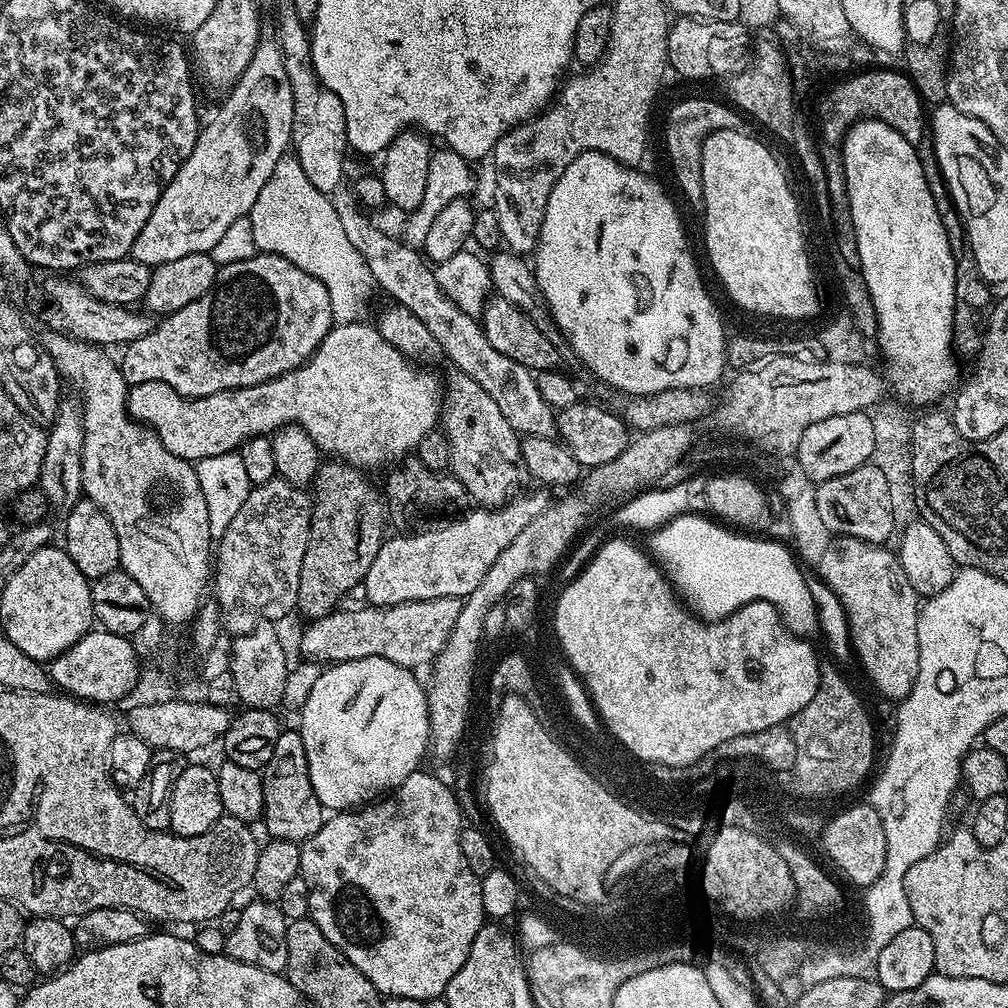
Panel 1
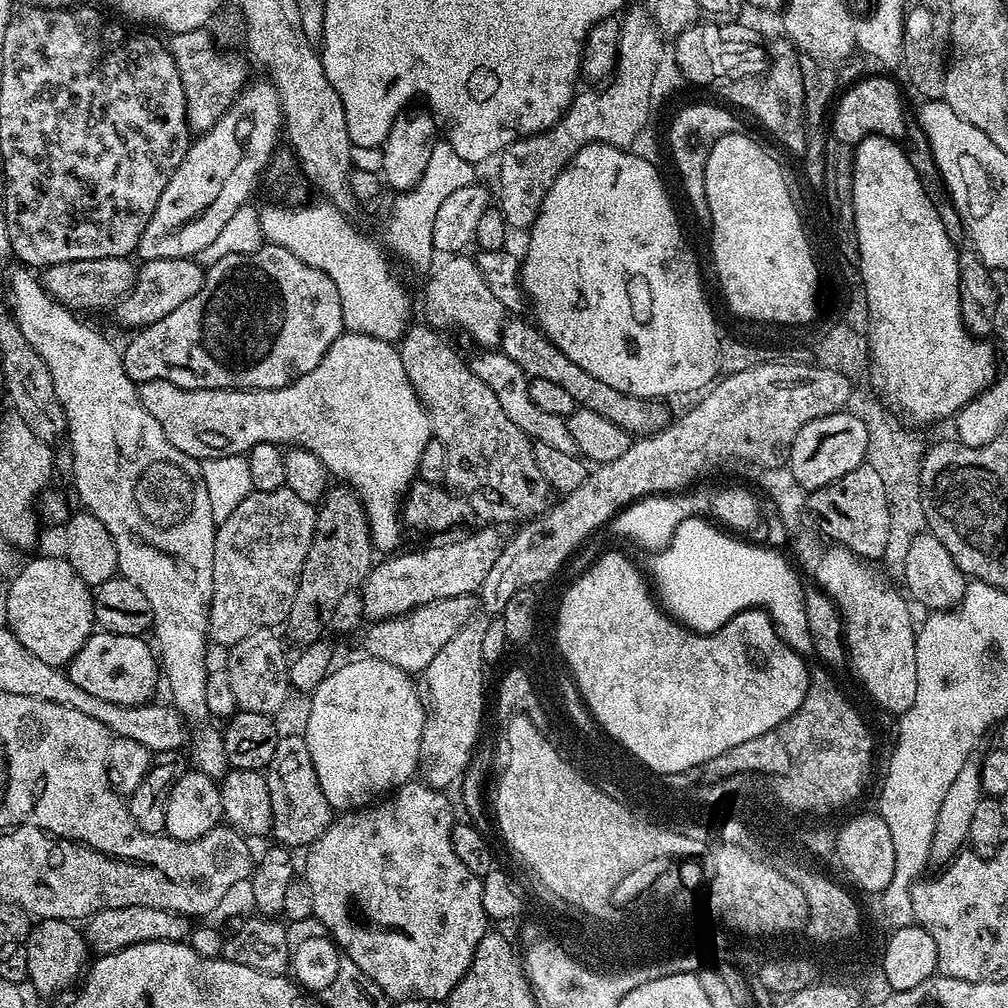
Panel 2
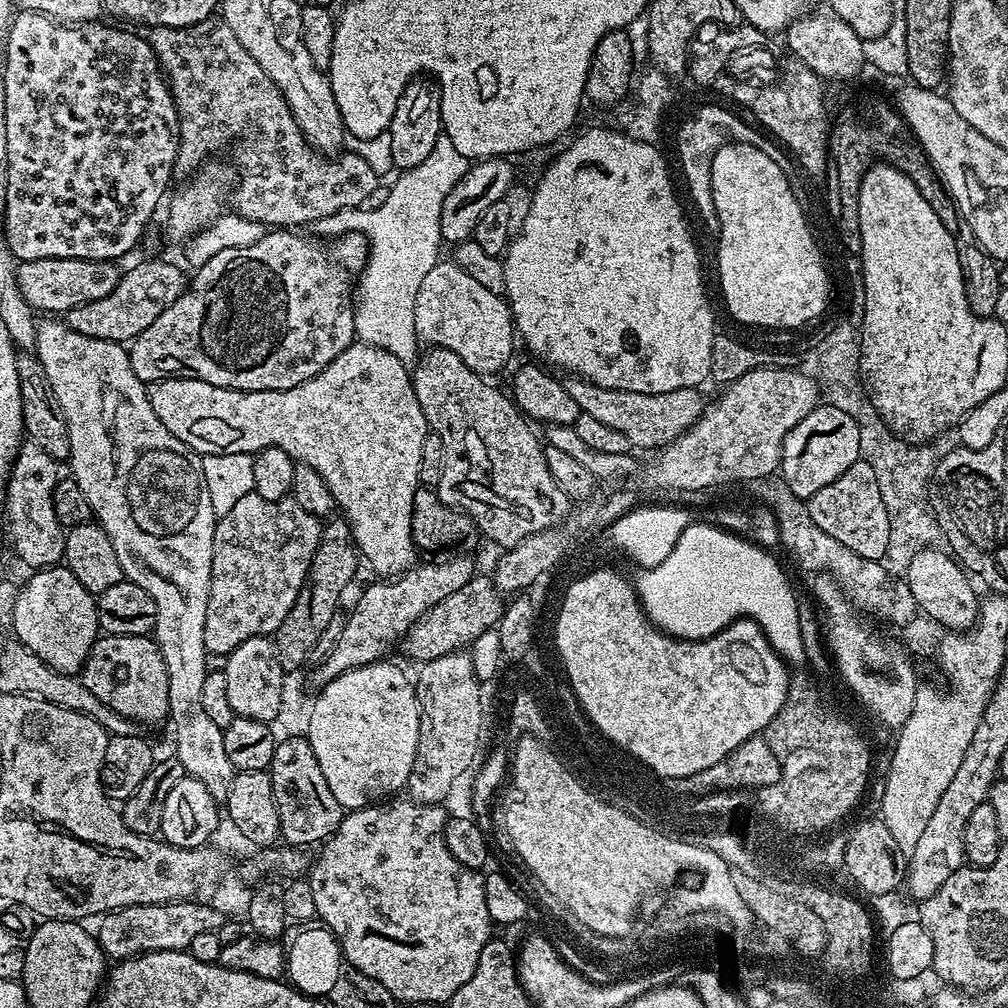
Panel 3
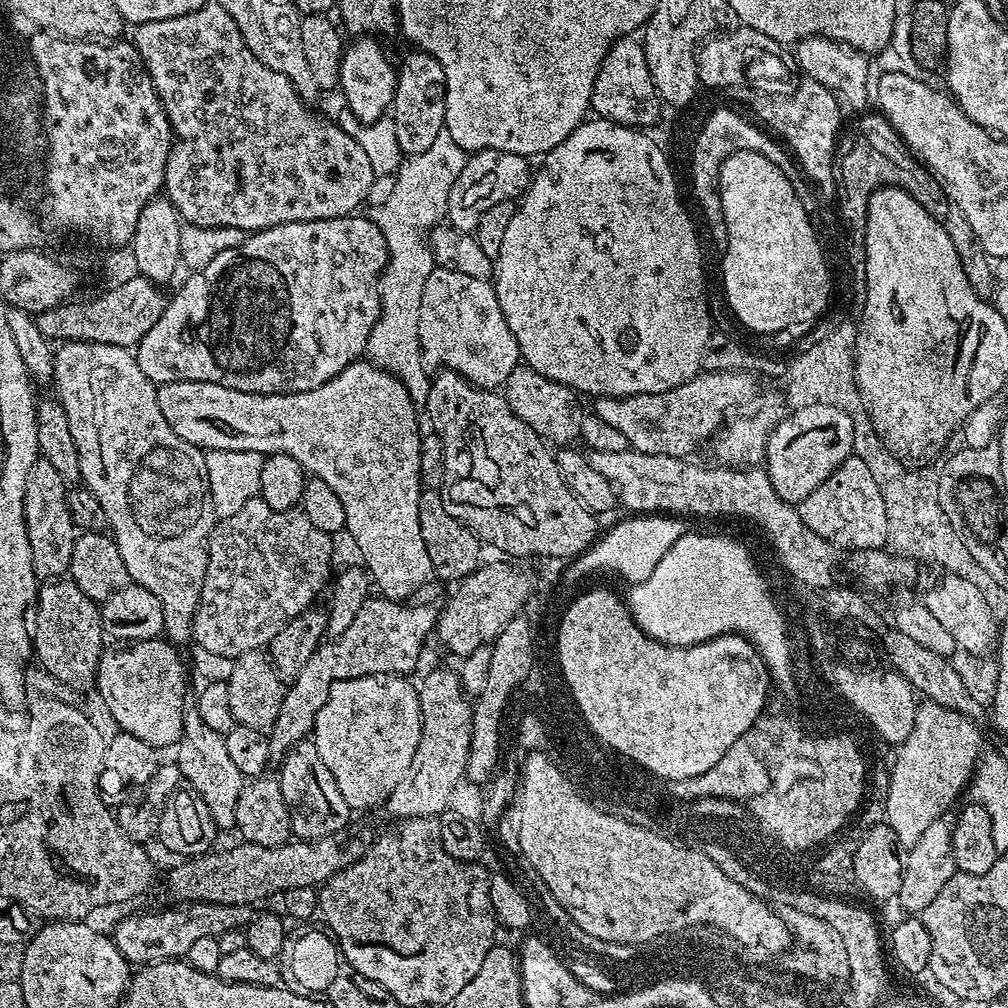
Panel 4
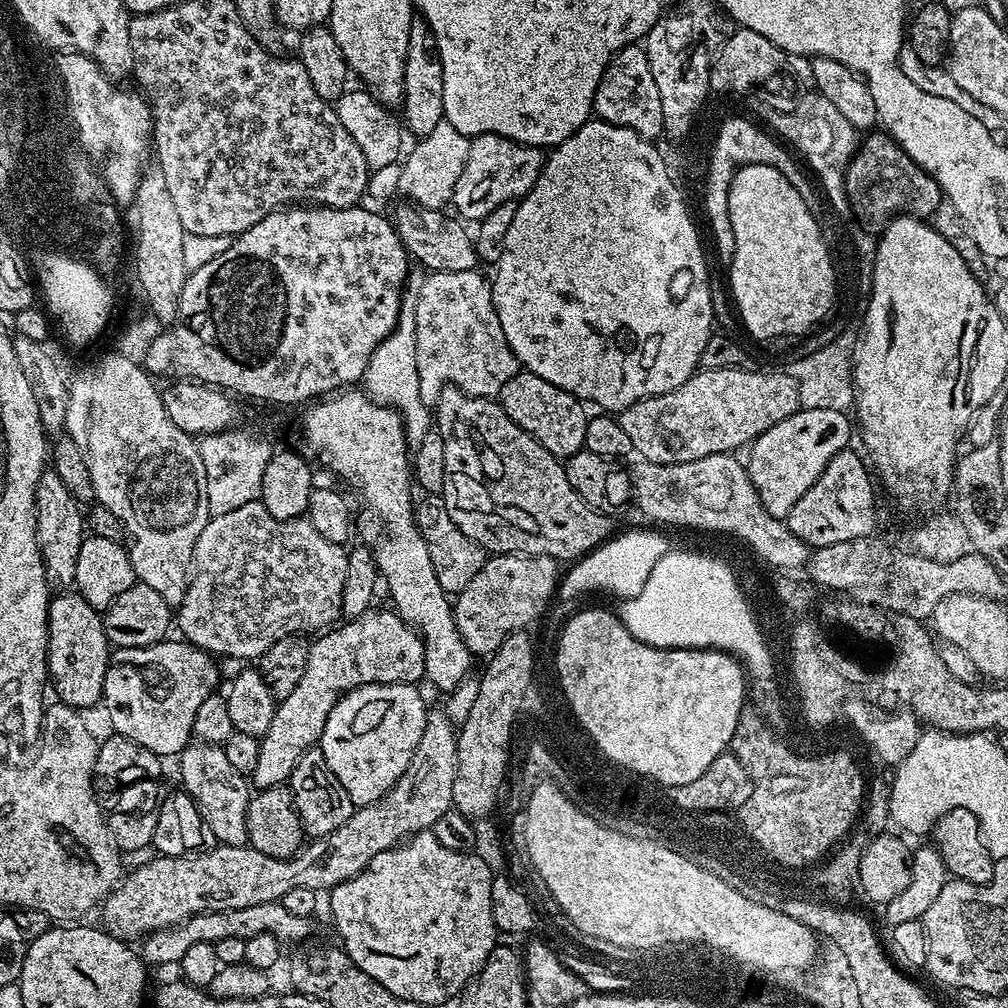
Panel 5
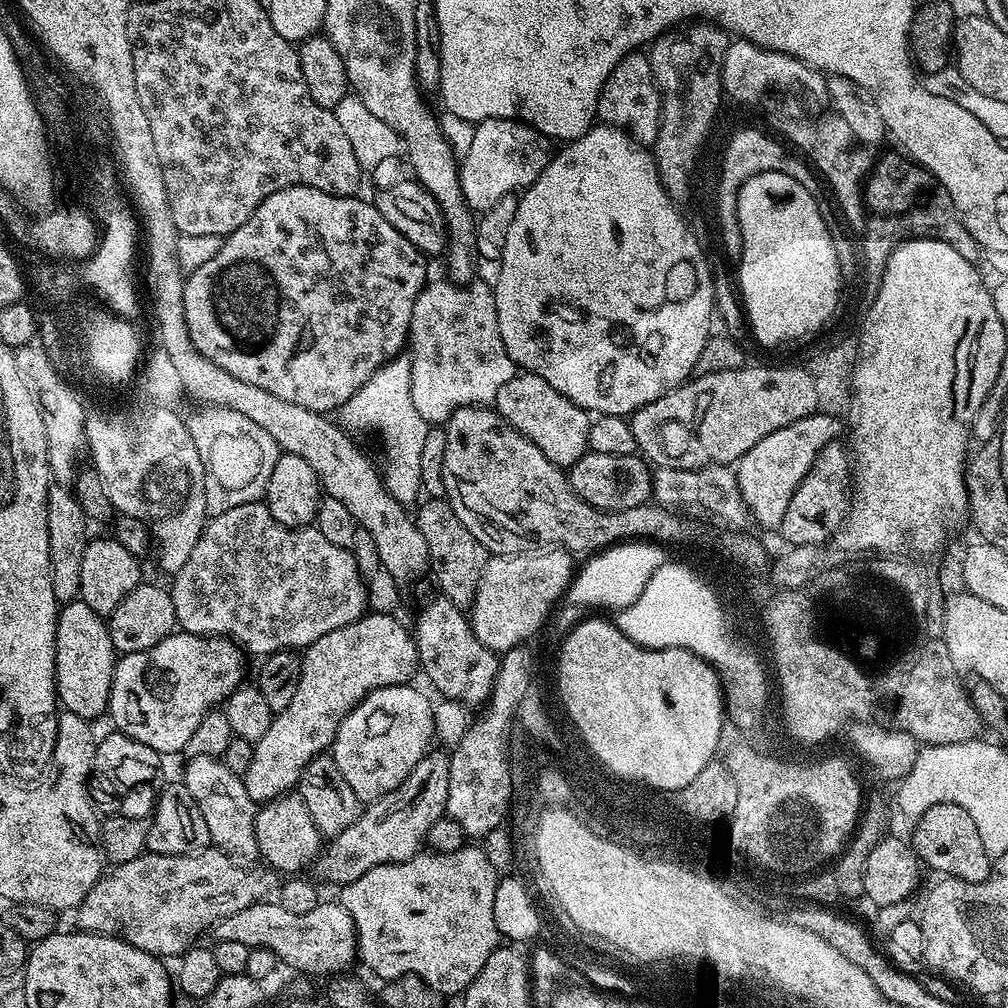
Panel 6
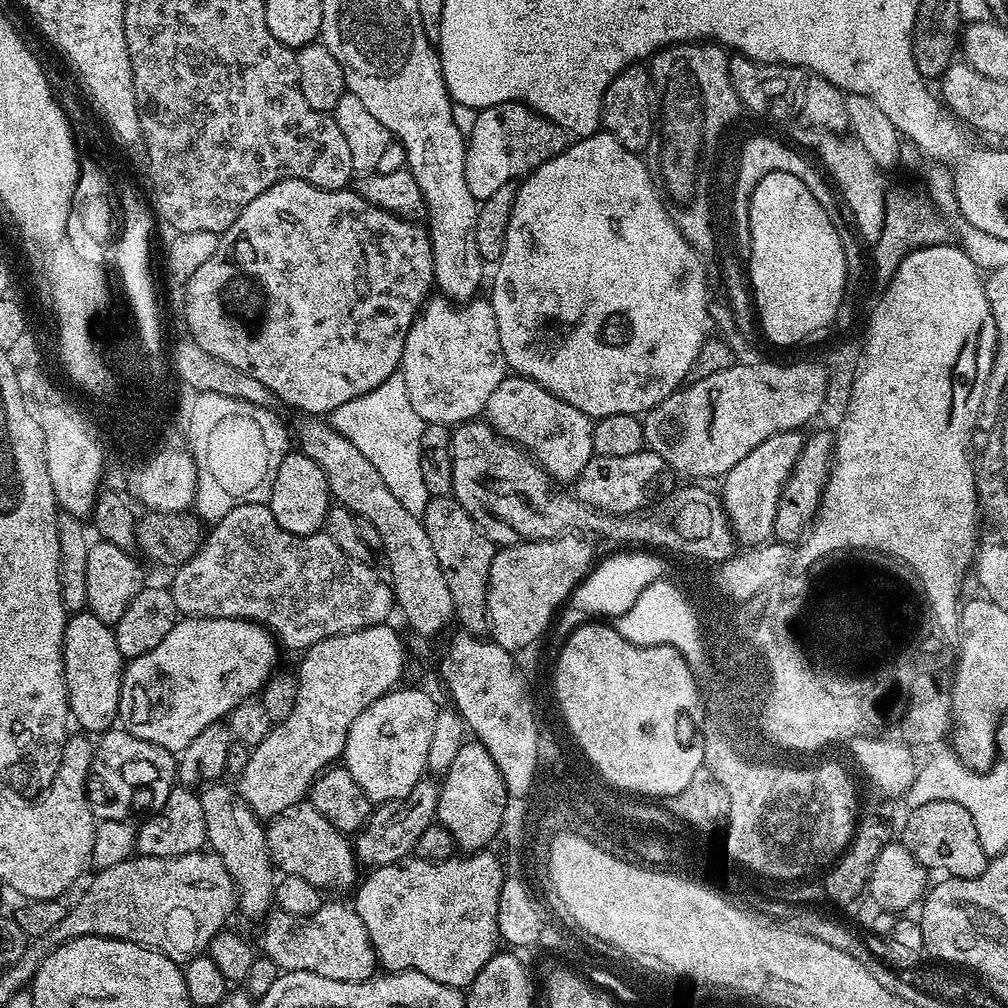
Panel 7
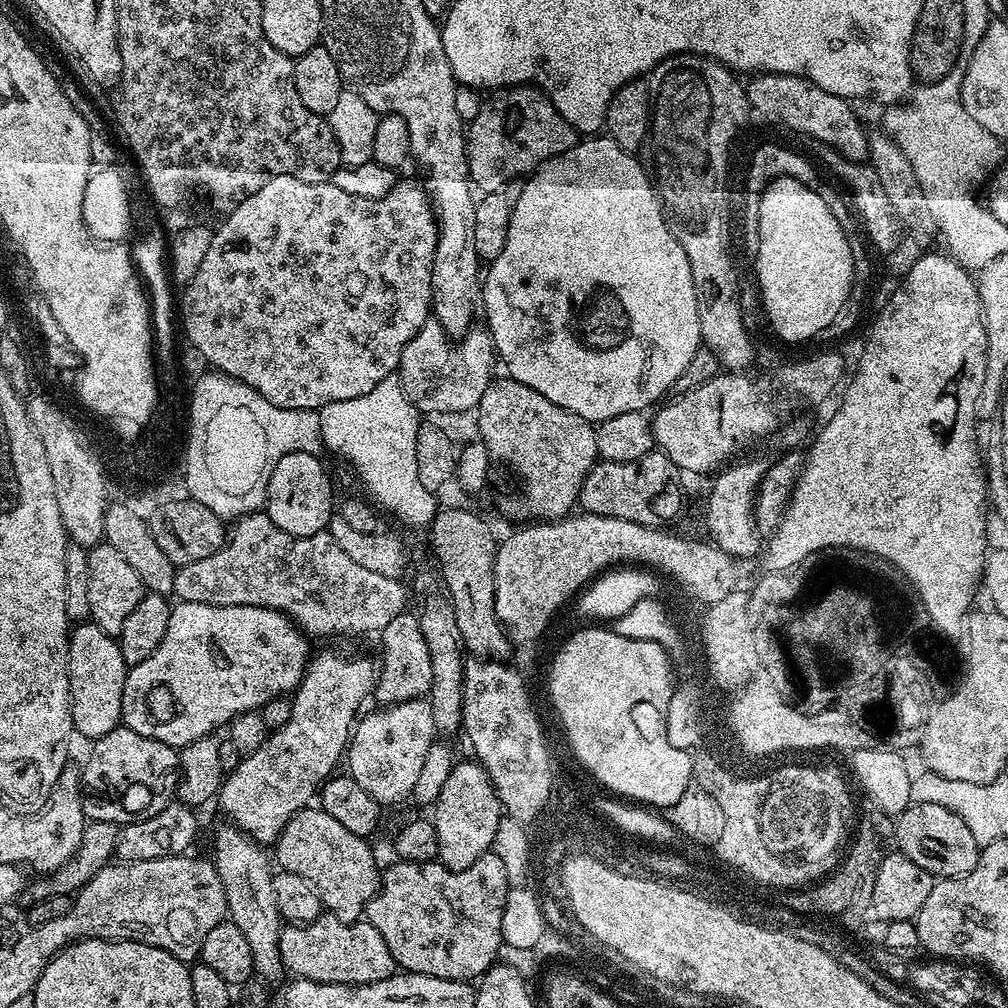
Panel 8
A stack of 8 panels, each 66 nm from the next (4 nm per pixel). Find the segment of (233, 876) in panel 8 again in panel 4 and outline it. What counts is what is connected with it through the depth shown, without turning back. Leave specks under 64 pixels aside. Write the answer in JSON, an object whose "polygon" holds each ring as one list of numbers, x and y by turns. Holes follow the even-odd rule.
{"polygon":[[188,710,184,713,184,732,179,744,175,745,175,752,174,763,180,768,183,783,200,796,202,802,206,802,208,816,214,818,217,829,235,829,238,798,242,794,246,778,230,759,225,737,210,730,210,726,206,726,206,722,198,718,196,711]]}

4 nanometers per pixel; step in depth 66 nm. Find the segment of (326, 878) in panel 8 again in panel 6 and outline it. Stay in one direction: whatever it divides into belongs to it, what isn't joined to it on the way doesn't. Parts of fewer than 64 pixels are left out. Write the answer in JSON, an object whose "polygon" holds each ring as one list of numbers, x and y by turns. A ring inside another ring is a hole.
{"polygon":[[285,794,277,800,261,803,256,809,254,836,258,838,258,856,267,867,283,874,300,874,316,863,322,851,322,837,318,826,314,826,314,818,310,818,310,810,306,810,306,802,298,794]]}

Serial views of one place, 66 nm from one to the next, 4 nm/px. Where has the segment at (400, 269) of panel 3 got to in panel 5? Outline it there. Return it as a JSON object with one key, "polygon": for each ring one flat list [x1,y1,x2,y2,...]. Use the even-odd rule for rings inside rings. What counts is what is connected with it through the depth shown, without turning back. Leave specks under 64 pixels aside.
{"polygon":[[443,119,428,136,416,144,414,150,409,155,407,153,401,163,399,193,419,207,443,209,451,203,453,188,469,157,471,139,458,133,448,120],[416,274,409,275,404,298,400,301,400,317,396,329,380,343,378,350,374,350,362,381,363,391,377,404,385,404,387,408,395,408,400,413,404,420,408,447,412,450,422,446,422,438,426,438,426,434,434,428,434,412,426,402,422,402,416,365,416,307,421,287,421,277,416,277]]}

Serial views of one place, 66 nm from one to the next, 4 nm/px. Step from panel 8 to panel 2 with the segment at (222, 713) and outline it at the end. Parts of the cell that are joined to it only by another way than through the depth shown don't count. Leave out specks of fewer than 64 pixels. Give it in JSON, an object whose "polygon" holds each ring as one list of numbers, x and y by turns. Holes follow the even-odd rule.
{"polygon":[[93,631,92,637,74,654,66,666,70,682,82,686,97,698,106,698,106,702,118,702,122,706,146,704,153,699,156,683,162,680,162,669,157,653,144,636,115,636,112,632]]}

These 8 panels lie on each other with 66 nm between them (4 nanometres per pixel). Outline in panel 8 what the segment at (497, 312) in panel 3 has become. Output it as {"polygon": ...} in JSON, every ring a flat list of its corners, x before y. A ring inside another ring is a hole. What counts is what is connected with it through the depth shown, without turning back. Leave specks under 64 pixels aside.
{"polygon":[[429,318,402,350,398,383,404,389,406,399,421,413,471,413,494,379,492,363,495,365,497,360,492,335,483,327,473,327,456,343,435,318]]}

